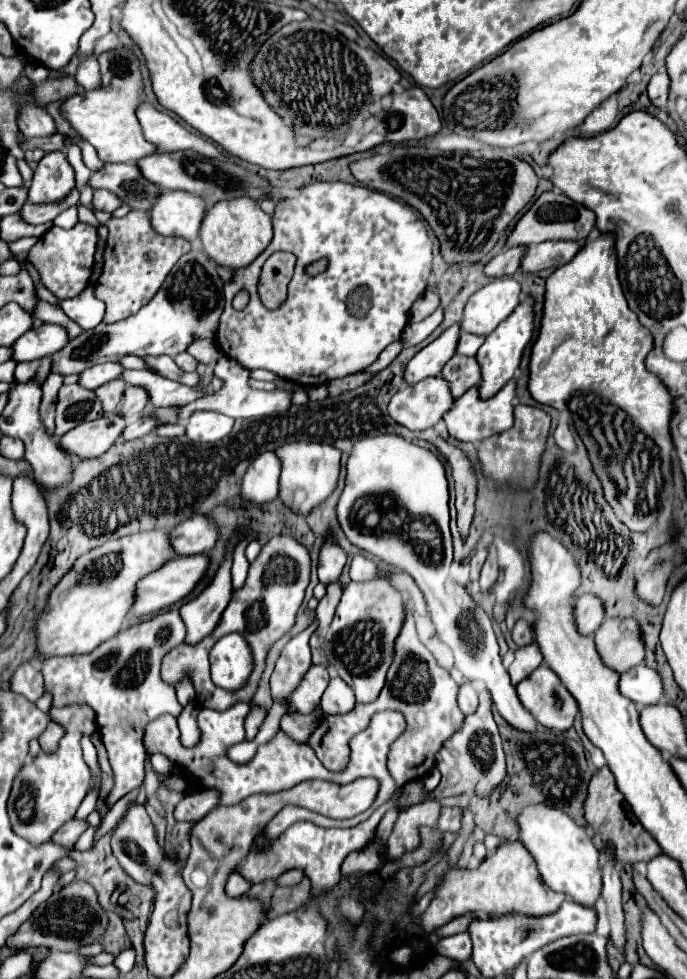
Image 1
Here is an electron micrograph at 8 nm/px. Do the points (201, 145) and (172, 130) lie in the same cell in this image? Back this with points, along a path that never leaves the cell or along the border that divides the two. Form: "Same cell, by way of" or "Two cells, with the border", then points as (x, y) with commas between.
Same cell, by way of (185, 140)

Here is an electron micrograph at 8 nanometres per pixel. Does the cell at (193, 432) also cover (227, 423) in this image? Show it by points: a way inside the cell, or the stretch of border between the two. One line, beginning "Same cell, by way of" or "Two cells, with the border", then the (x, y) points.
Same cell, by way of (204, 426)

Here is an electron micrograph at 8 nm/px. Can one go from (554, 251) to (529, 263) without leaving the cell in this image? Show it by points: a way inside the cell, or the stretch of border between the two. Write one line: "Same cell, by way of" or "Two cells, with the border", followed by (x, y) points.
Same cell, by way of (541, 254)

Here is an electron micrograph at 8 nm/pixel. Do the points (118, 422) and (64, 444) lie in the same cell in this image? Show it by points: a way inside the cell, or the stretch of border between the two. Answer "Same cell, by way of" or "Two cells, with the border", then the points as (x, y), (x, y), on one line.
Same cell, by way of (118, 428), (85, 441)

